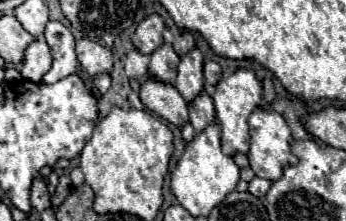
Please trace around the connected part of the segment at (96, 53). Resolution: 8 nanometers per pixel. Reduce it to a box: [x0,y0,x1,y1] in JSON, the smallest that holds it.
[77,38,113,76]

